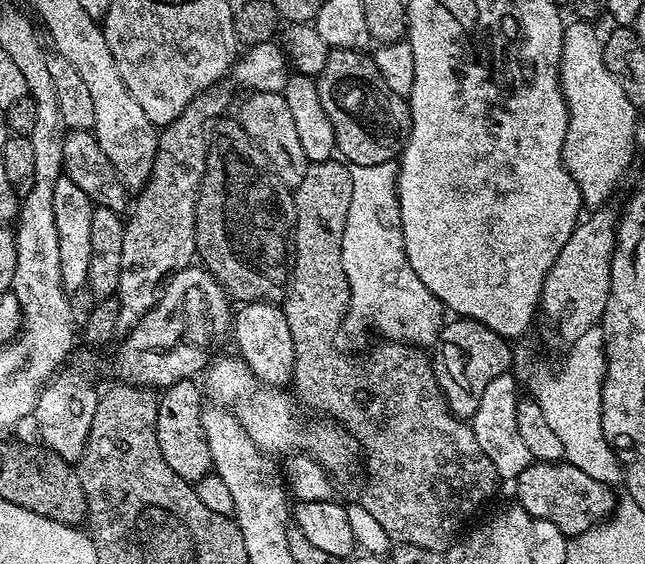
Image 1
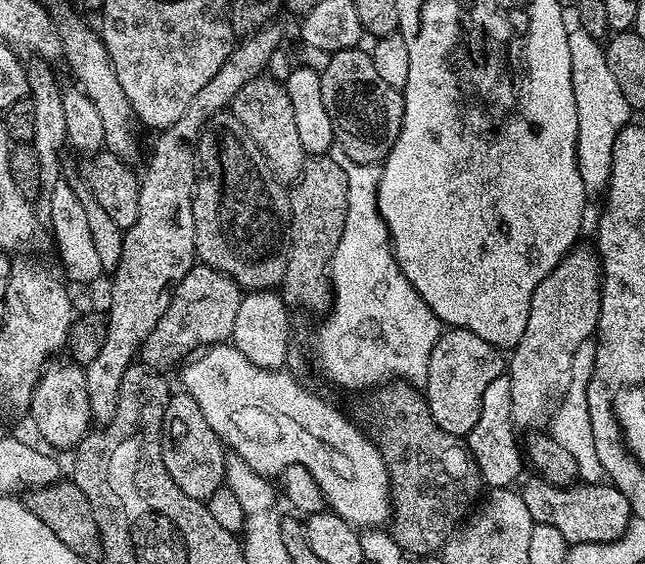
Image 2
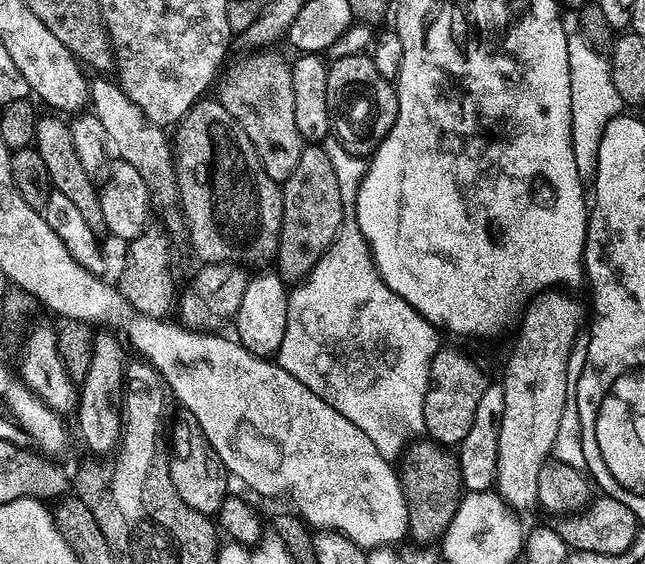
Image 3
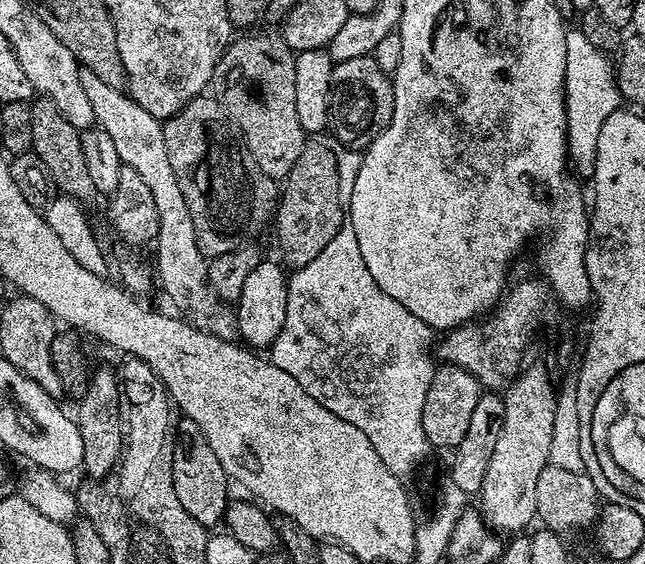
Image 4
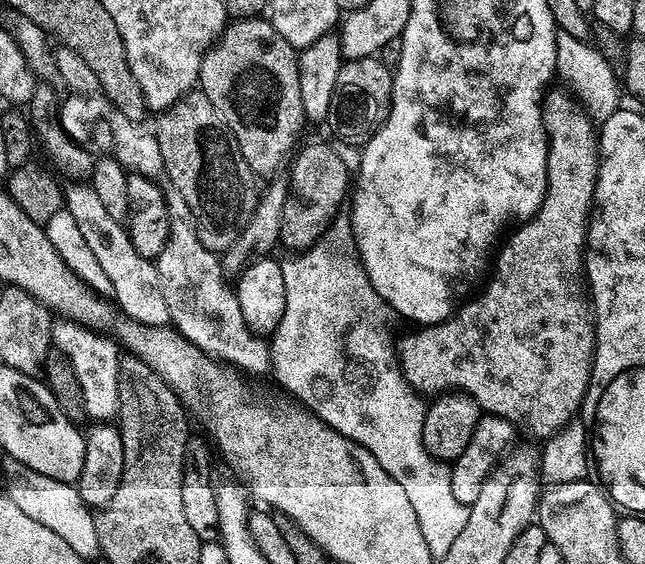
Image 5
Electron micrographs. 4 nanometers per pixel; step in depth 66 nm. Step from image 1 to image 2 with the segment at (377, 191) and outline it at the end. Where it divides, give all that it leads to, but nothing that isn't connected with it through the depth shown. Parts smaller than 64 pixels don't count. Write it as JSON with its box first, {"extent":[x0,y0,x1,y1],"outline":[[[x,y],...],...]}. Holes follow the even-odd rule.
{"extent":[316,164,442,392],"outline":[[[375,164],[347,165],[348,205],[342,238],[338,238],[330,261],[332,299],[324,325],[316,332],[316,356],[320,359],[320,372],[332,384],[348,392],[375,389],[389,382],[403,382],[424,386],[428,382],[428,359],[438,342],[442,325],[440,319],[422,302],[414,286],[402,274],[396,255],[392,252],[392,240],[380,211],[376,208],[376,181],[378,168]]]}

